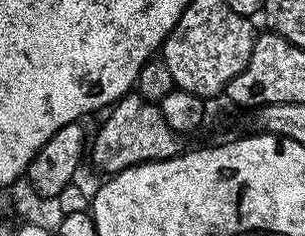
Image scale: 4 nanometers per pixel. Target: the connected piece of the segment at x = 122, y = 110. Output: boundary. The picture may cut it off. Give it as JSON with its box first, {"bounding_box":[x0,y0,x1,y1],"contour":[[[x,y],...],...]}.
{"bounding_box":[90,94,185,174],"contour":[[[129,94],[111,105],[108,114],[96,138],[90,142],[90,160],[92,156],[93,166],[103,174],[115,174],[151,160],[169,160],[185,151],[185,137],[162,118],[159,103],[152,103],[139,94]]]}

